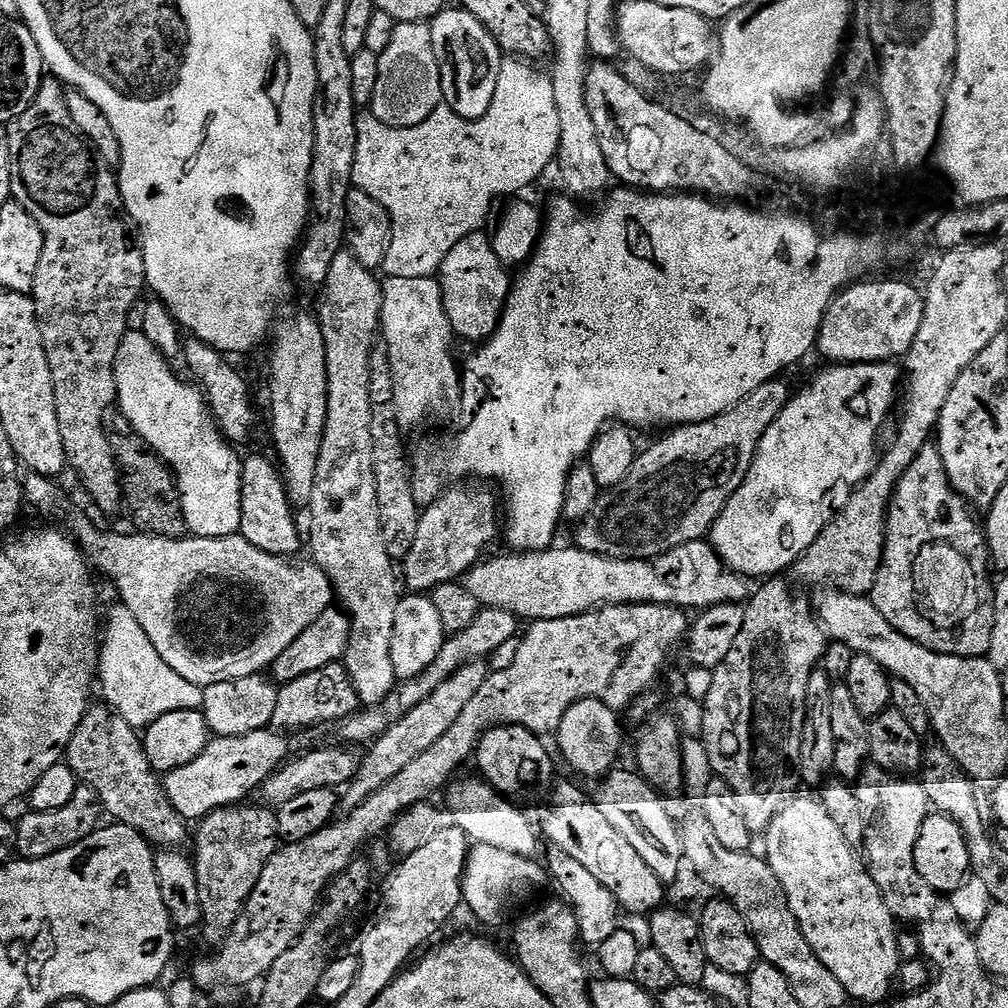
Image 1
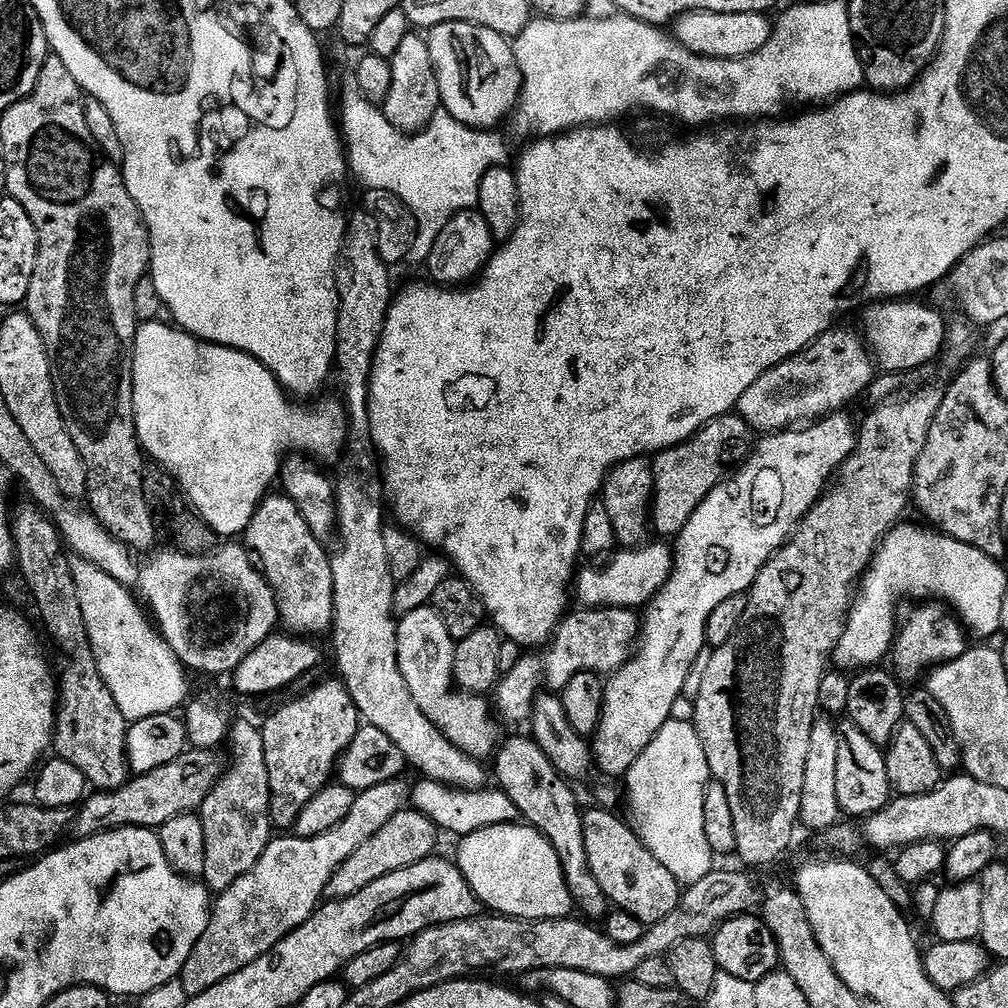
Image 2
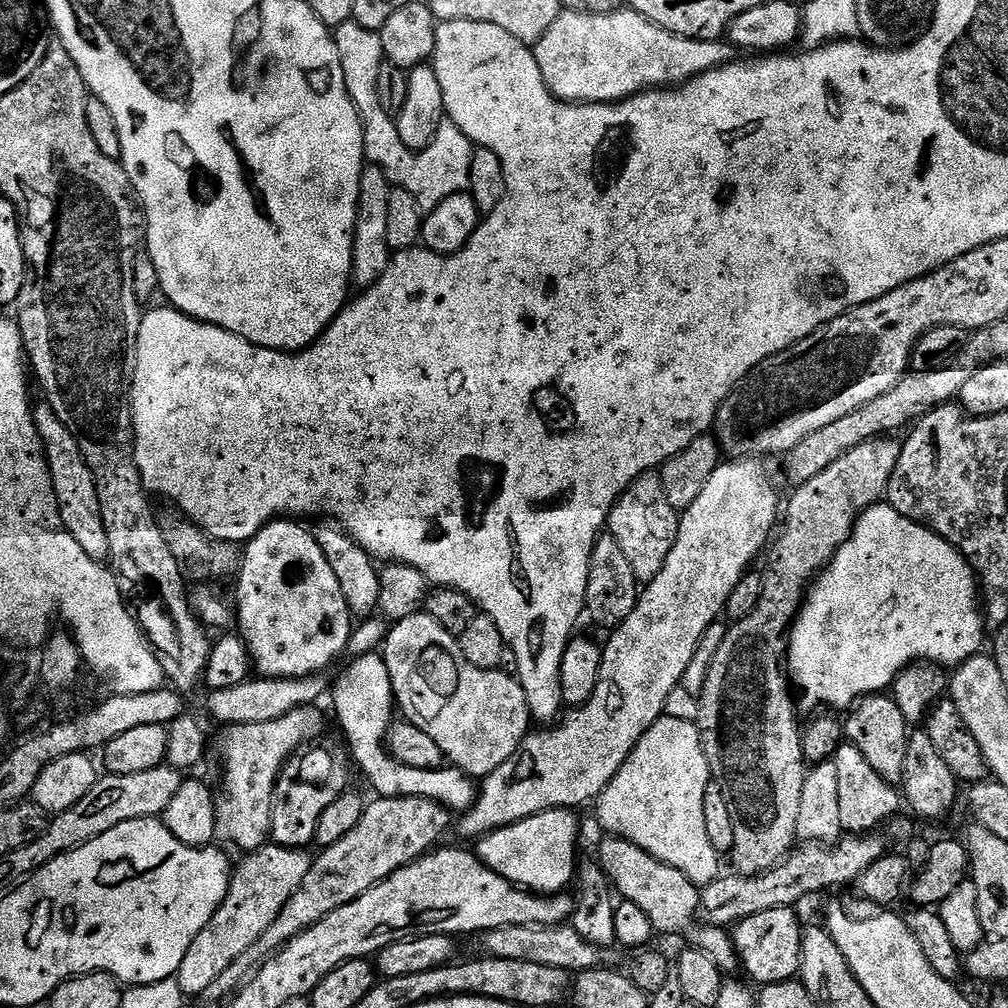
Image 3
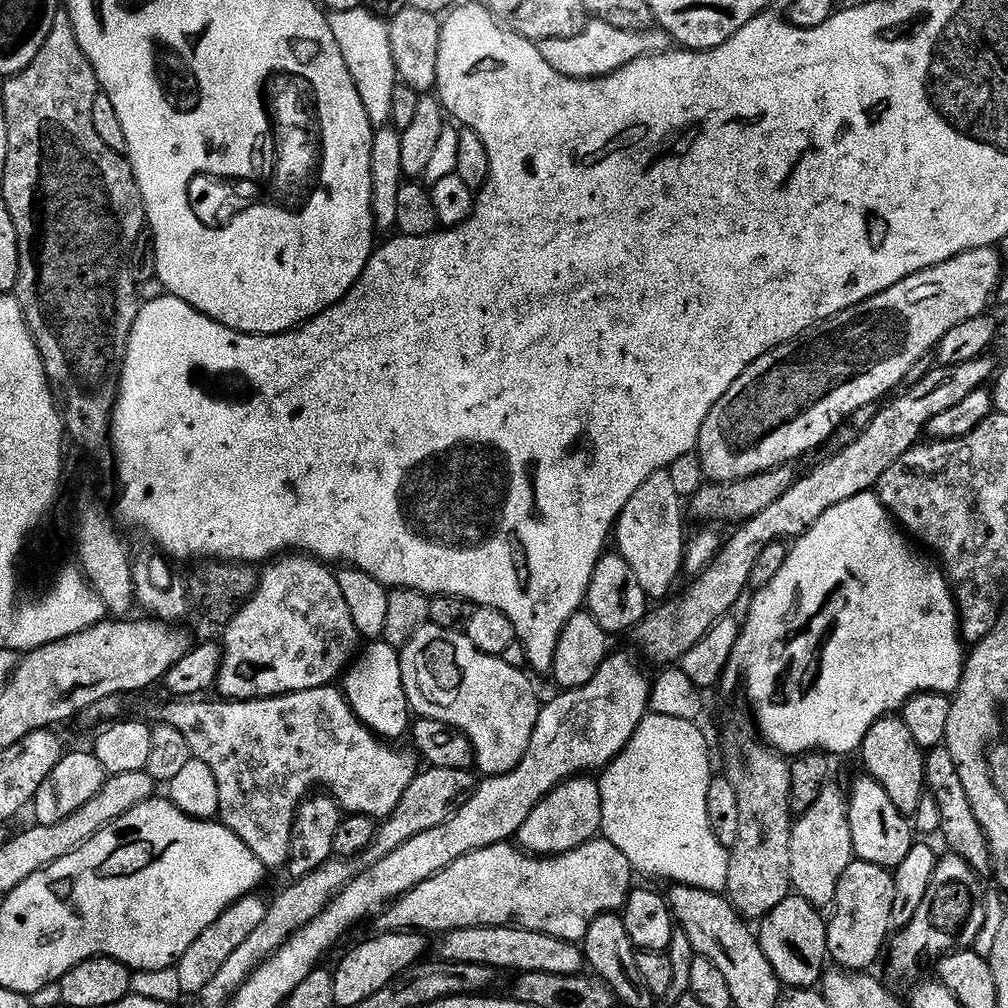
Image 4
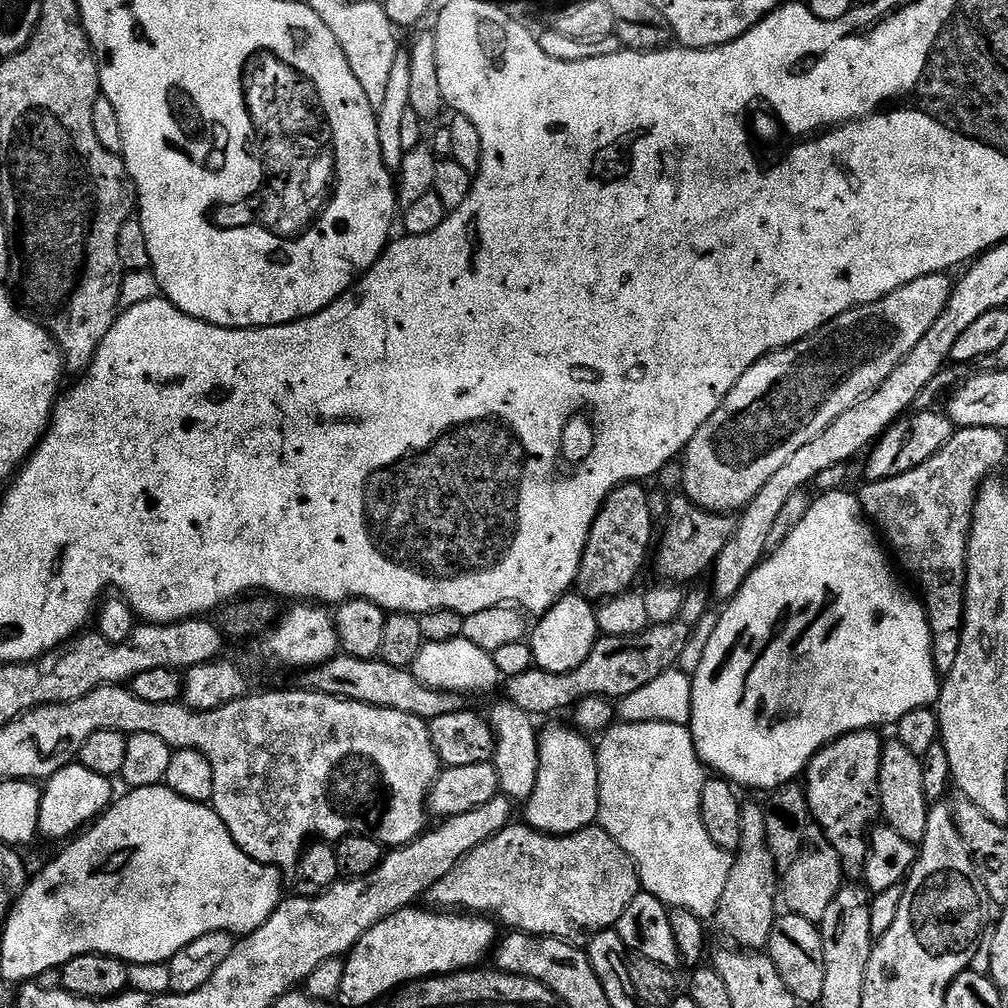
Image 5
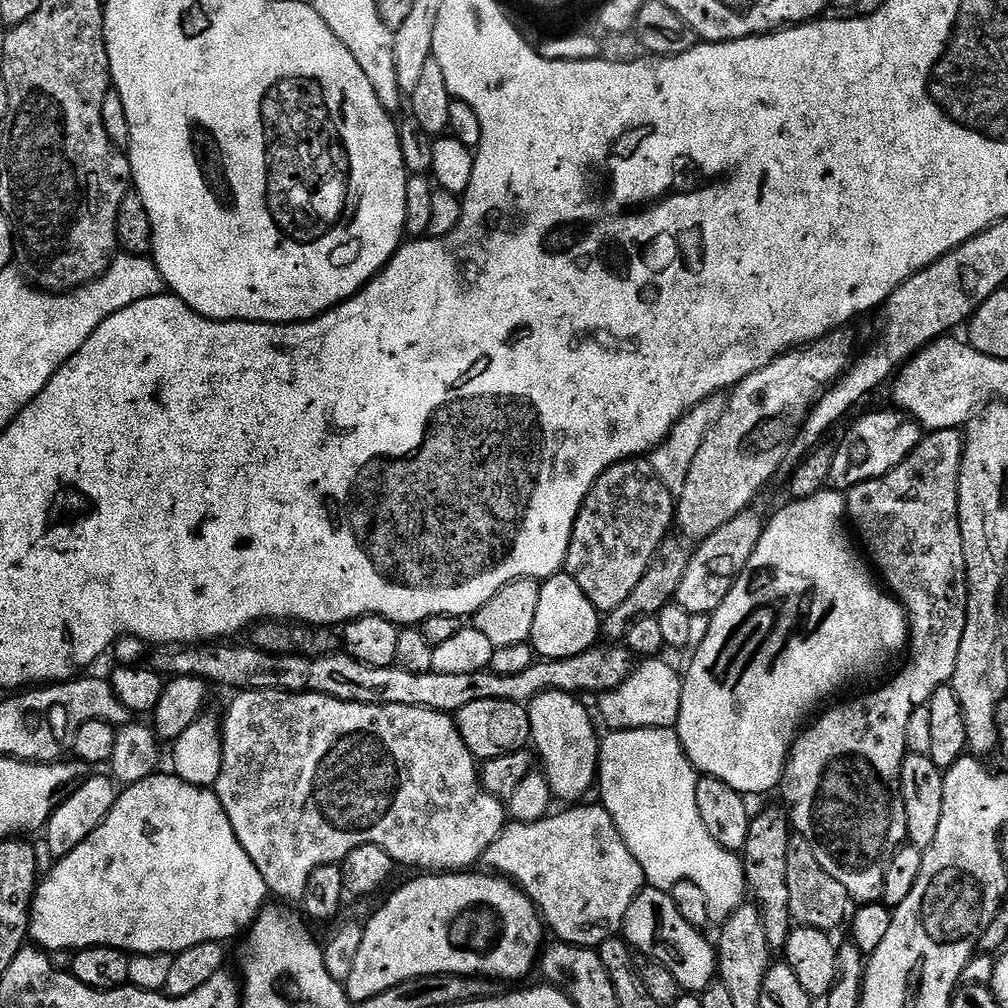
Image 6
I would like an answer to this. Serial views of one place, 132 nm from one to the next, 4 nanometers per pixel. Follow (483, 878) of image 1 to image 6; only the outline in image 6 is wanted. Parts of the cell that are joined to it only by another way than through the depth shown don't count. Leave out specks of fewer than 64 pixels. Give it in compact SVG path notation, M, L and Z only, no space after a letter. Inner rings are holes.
M539 692L526 705L532 731L531 743L539 763L540 760L544 763L542 775L548 780L557 801L583 801L587 797L584 795L591 788L593 791L598 780L601 737L596 736L596 724L587 706L580 700L583 699L571 692Z

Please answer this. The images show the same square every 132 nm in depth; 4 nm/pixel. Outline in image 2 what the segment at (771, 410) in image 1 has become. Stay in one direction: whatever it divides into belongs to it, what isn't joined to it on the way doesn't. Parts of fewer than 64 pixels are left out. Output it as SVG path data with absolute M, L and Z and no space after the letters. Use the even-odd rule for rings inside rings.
M739 414L719 416L701 428L695 436L666 448L652 460L654 486L650 524L664 536L675 538L690 522L690 514L702 506L702 502L725 479L724 468L739 469L754 448L754 433Z

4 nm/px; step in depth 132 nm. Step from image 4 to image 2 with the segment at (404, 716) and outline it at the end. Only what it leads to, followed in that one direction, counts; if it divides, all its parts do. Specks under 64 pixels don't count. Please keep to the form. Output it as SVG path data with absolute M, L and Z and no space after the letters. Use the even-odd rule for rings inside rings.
M427 778L419 779L418 782L413 792L412 789L410 792L411 805L415 811L431 818L443 833L446 831L463 838L491 825L525 823L524 815L518 810L518 806L499 788L493 790L449 788L447 784Z

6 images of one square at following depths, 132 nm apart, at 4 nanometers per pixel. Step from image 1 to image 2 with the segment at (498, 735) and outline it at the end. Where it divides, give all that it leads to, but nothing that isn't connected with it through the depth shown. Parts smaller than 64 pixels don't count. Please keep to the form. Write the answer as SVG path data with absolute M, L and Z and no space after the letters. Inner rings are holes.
M531 735L512 736L503 741L494 753L498 788L518 806L525 821L538 829L554 846L562 862L564 877L572 895L575 911L585 921L600 922L610 912L608 896L598 884L590 858L586 858L586 834L584 833L584 812L576 801L576 792L571 783L561 776L560 771L546 758L542 746ZM572 787L572 788L571 788ZM581 912L581 913L580 913ZM599 920L599 921L596 921Z

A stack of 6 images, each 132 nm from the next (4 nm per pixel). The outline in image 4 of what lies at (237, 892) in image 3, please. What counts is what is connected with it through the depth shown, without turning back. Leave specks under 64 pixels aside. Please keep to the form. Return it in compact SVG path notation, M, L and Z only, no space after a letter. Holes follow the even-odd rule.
M249 894L231 904L218 918L218 922L210 922L210 926L206 926L206 930L202 930L202 934L194 938L190 950L186 950L186 954L182 954L176 961L174 967L178 970L178 982L185 994L199 994L206 982L210 982L210 978L218 974L218 969L224 965L226 958L230 958L230 954L234 954L234 950L238 950L238 946L246 942L248 935L254 934L254 930L262 923L262 918L266 918L268 909L268 904L258 897L259 895Z

